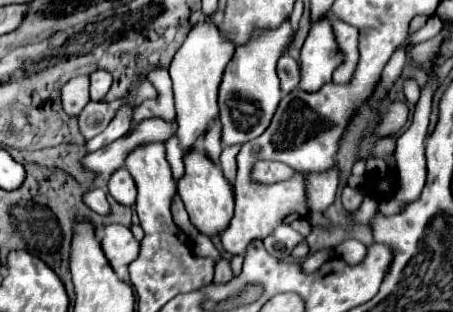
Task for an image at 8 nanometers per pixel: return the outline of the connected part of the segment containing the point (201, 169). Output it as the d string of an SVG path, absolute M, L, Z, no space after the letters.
M193 149L193 151L185 153L183 161L185 161L185 175L177 183L177 193L181 195L181 199L185 203L189 219L199 233L203 233L207 237L219 237L225 231L225 227L229 225L229 219L233 217L235 201L233 201L231 185L223 177L223 171L215 163L211 163L207 159L205 151L201 151L201 149Z

